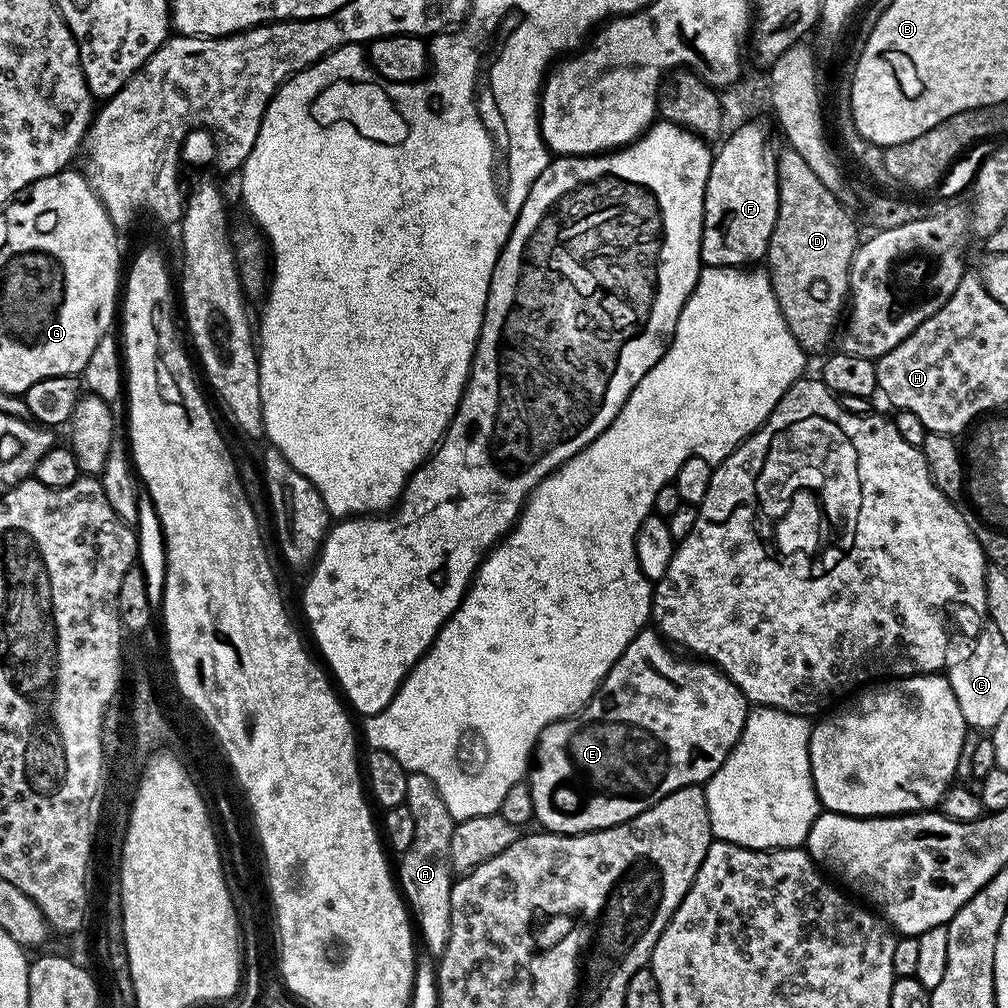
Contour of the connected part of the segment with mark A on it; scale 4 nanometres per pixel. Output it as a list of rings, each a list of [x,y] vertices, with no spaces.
[[[409,772],[406,778],[406,798],[403,804],[414,817],[414,842],[399,857],[398,887],[414,917],[418,936],[433,954],[443,952],[450,932],[450,890],[454,883],[454,873],[450,862],[450,834],[453,819],[442,794],[434,787],[434,782],[426,774]]]

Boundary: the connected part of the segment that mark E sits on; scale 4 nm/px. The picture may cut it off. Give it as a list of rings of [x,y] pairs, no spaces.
[[[645,626],[638,635],[626,646],[626,650],[614,662],[614,666],[604,675],[604,681],[598,686],[598,690],[588,699],[588,703],[573,716],[567,716],[561,720],[555,720],[536,739],[534,749],[534,759],[531,761],[526,783],[530,790],[530,798],[534,798],[533,817],[535,823],[543,831],[557,832],[559,836],[577,836],[583,832],[597,832],[603,828],[609,828],[615,824],[626,822],[638,814],[645,812],[647,808],[652,808],[666,794],[670,794],[679,788],[685,788],[691,784],[703,785],[714,773],[726,762],[726,758],[732,752],[732,747],[738,742],[738,738],[744,729],[744,723],[750,711],[750,705],[744,696],[734,686],[730,677],[725,676],[715,664],[701,662],[696,658],[683,660],[680,656],[675,656],[673,649],[662,639],[659,632],[651,627]]]

